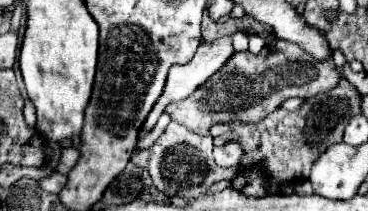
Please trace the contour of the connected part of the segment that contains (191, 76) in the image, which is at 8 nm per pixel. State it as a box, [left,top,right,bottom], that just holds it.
[139,37,233,137]

